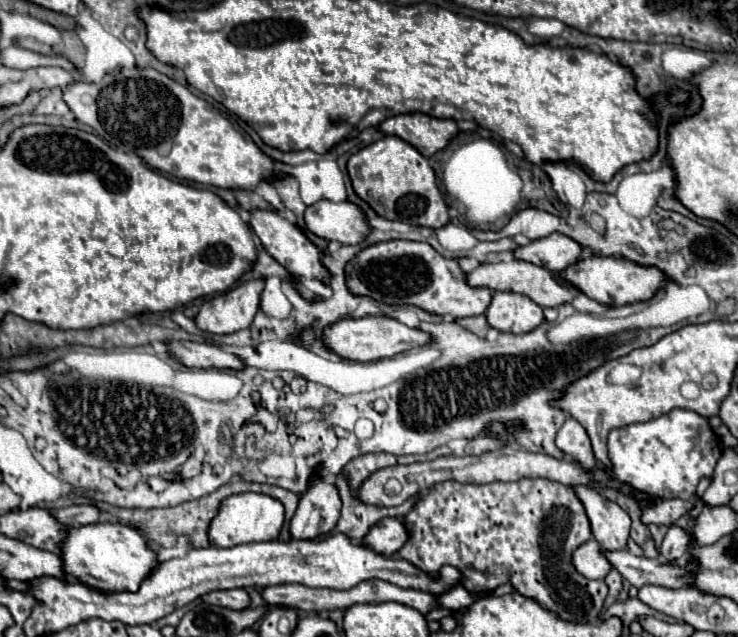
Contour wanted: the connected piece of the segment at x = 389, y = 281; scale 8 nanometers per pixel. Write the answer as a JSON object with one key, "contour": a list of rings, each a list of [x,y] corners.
{"contour":[[[382,241],[364,247],[362,251],[356,253],[354,259],[346,263],[346,287],[352,295],[366,295],[384,305],[416,305],[428,313],[452,315],[454,319],[482,315],[492,299],[492,293],[488,289],[470,287],[464,279],[464,273],[458,267],[456,269],[452,267],[450,273],[448,261],[434,247],[418,241]]]}

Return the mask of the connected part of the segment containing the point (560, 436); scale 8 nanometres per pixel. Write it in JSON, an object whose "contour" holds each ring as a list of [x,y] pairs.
{"contour":[[[566,419],[566,423],[556,433],[556,447],[572,461],[580,463],[584,469],[596,469],[596,459],[590,447],[586,429],[576,419]]]}

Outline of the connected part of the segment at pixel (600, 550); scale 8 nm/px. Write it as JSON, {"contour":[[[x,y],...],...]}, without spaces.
{"contour":[[[590,539],[578,547],[578,551],[574,551],[574,565],[588,579],[606,579],[606,575],[612,571],[612,563],[608,561],[606,553],[608,551],[596,539]]]}

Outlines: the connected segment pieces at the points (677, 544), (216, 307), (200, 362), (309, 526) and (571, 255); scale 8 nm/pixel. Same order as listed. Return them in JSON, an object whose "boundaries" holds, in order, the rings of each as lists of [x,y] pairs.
{"boundaries":[[[[672,527],[668,529],[662,545],[660,545],[660,555],[670,561],[670,563],[680,563],[686,559],[686,553],[690,549],[690,533],[686,529]]],[[[264,279],[244,281],[238,289],[230,289],[222,295],[212,297],[200,307],[196,323],[202,331],[224,335],[250,327],[254,315],[260,309],[260,295]]],[[[172,341],[168,343],[170,351],[174,357],[184,363],[186,367],[196,367],[196,369],[244,369],[244,361],[230,353],[224,351],[216,345],[208,343],[192,343],[192,341]]],[[[314,469],[310,487],[302,493],[298,509],[290,521],[294,539],[316,539],[330,533],[340,519],[342,501],[338,487],[328,483],[318,469]]],[[[552,233],[548,237],[530,241],[528,245],[514,249],[512,253],[520,261],[528,261],[528,263],[534,263],[548,271],[558,273],[566,269],[570,263],[574,263],[580,251],[582,247],[576,241],[572,241],[570,237],[562,233]]]]}

